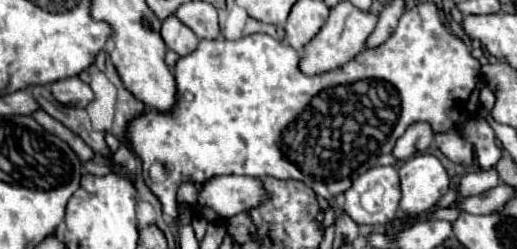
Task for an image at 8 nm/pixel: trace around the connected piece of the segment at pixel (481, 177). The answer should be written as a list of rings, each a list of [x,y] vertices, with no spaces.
[[[488,170],[488,172],[470,172],[460,180],[458,186],[458,198],[450,204],[450,206],[458,206],[458,202],[462,198],[468,198],[468,194],[482,194],[486,190],[492,190],[494,186],[498,186],[498,172],[496,170]]]

